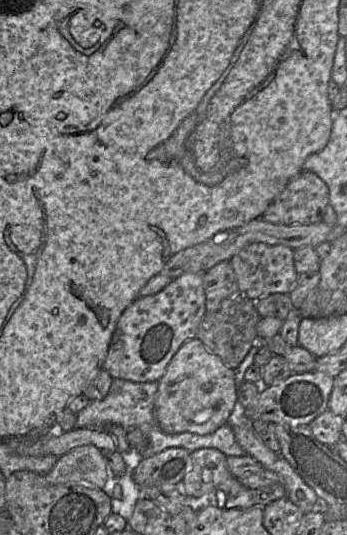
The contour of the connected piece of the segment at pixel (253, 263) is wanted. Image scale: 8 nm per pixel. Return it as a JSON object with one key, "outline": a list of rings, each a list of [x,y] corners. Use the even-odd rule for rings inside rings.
{"outline":[[[252,243],[229,261],[235,273],[239,294],[254,301],[274,293],[288,294],[298,277],[294,266],[294,250],[284,245]]]}

